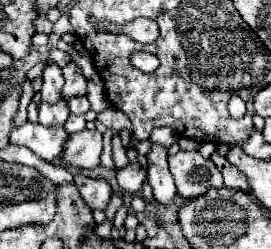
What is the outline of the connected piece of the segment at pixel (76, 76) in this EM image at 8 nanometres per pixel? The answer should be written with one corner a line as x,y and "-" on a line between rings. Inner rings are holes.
68,62
64,68
64,88
62,88
62,98
68,100
72,96
84,96
86,94
86,78
82,76
80,68
74,62

